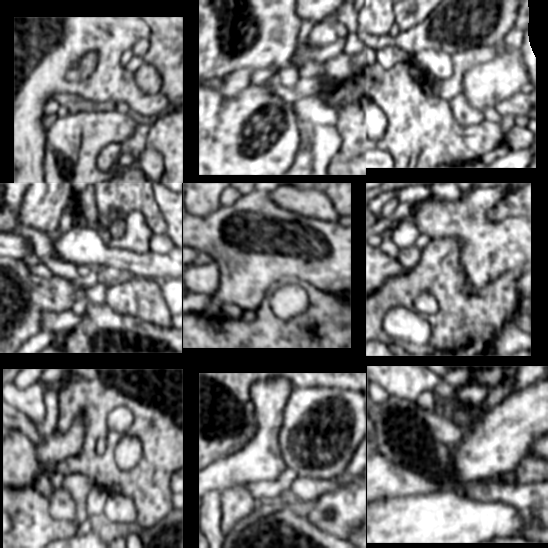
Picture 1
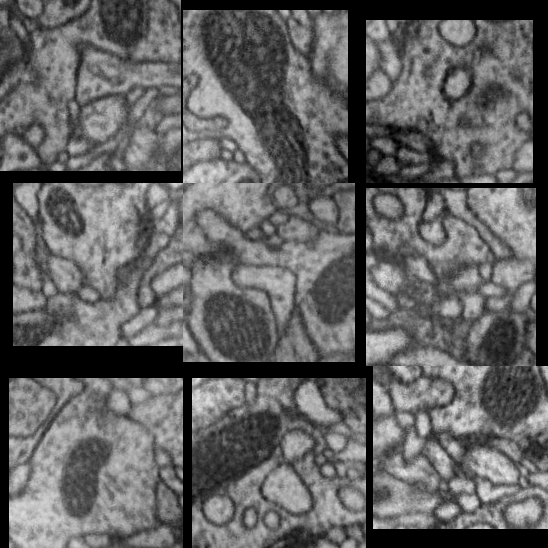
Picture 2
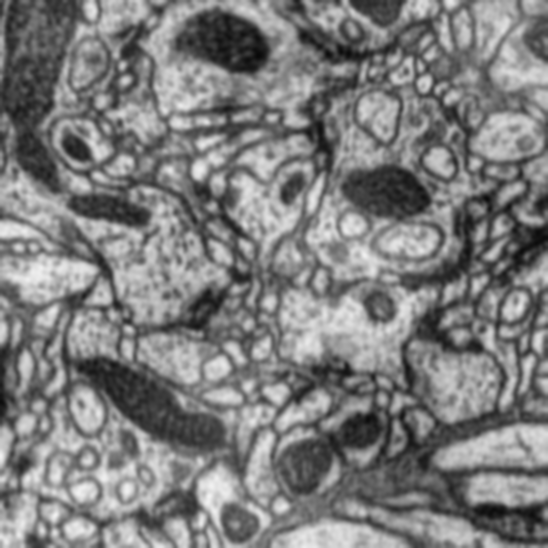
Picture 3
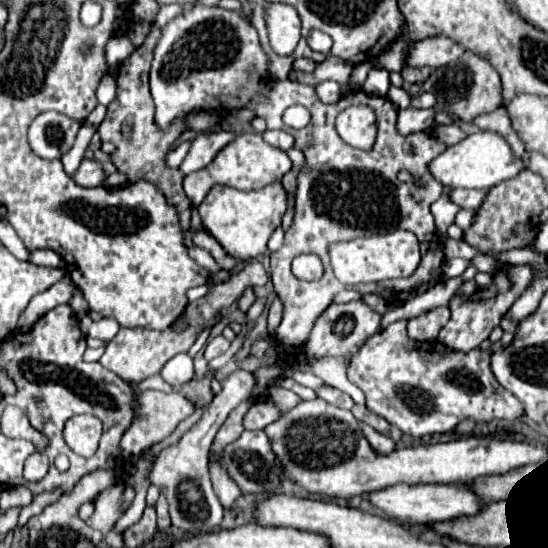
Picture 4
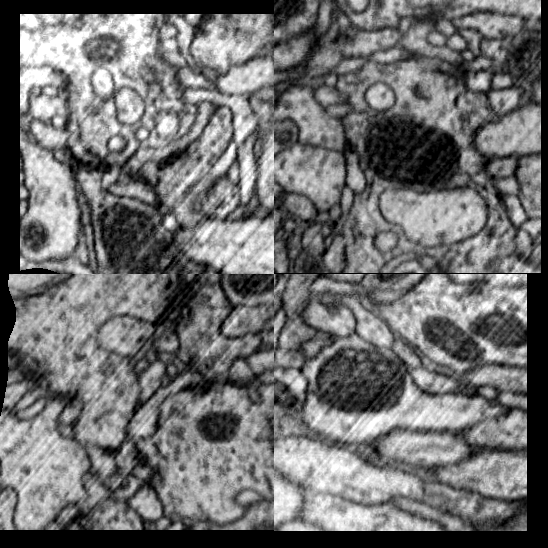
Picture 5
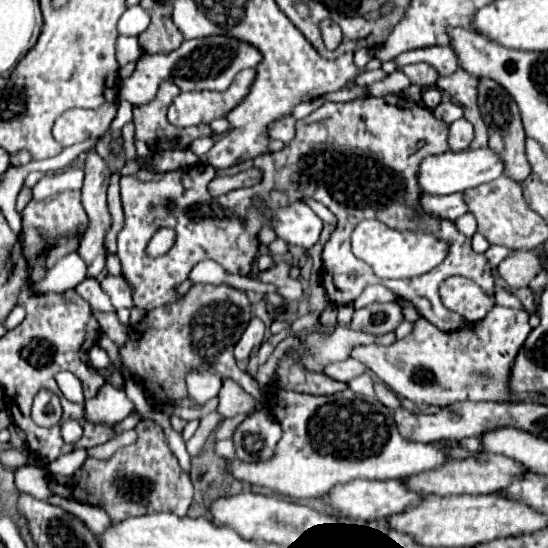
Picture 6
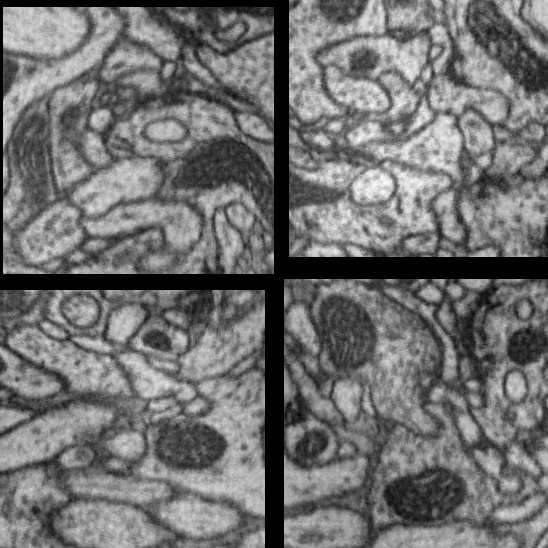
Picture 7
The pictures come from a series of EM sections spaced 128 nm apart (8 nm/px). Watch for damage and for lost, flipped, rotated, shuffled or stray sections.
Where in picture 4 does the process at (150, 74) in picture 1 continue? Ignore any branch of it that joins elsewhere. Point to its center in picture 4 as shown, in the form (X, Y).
(142, 156)

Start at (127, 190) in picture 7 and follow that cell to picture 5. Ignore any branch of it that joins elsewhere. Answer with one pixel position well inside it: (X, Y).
(526, 132)

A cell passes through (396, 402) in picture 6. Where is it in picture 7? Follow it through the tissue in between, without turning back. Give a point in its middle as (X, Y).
(158, 405)

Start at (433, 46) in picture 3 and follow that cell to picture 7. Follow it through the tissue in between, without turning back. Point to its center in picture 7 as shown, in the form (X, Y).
(68, 109)

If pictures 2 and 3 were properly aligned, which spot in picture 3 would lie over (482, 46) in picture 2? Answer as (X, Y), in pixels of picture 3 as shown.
(395, 145)

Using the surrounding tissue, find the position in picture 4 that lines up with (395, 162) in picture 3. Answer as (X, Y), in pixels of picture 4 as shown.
(377, 176)

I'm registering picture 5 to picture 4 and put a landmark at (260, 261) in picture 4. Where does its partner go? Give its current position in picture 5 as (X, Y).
(324, 217)

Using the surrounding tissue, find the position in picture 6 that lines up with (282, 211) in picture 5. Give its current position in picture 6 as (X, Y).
(250, 253)

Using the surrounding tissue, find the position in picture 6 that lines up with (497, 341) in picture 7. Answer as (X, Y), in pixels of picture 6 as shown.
(54, 341)

